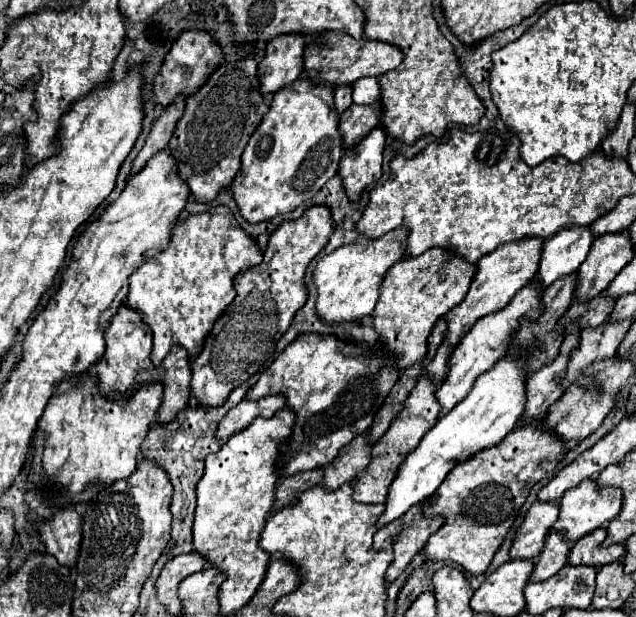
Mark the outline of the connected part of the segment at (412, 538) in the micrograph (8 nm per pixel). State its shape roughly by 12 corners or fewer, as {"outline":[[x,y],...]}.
{"outline":[[415,504],[375,534],[375,550],[393,538],[395,560],[385,574],[399,578],[411,558],[423,550],[429,536],[445,522],[425,518]]}

